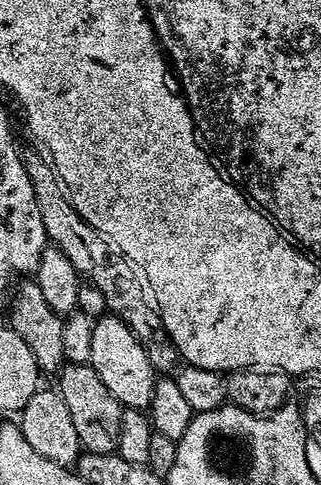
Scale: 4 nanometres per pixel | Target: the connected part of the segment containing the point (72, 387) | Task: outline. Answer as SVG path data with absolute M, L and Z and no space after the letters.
M67 362L57 372L56 379L56 390L62 396L64 405L68 405L68 413L72 413L72 425L76 425L79 444L87 452L95 451L101 455L117 452L124 408L116 397L112 397L112 393L108 393L104 381L100 381L100 373L87 364Z

